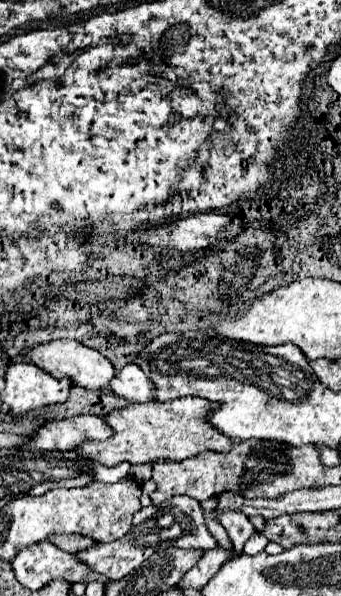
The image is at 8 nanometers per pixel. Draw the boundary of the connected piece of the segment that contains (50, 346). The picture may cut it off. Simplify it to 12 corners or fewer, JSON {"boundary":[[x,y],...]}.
{"boundary":[[72,339],[24,349],[56,379],[106,391],[116,373],[96,349]]}

